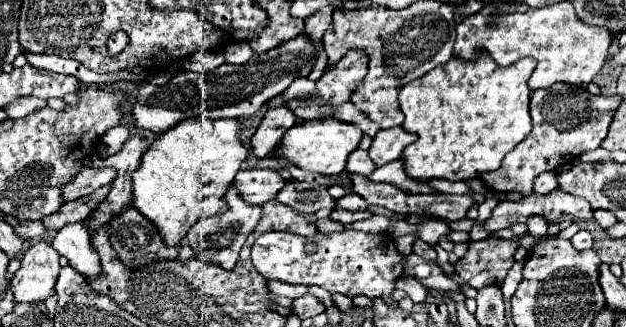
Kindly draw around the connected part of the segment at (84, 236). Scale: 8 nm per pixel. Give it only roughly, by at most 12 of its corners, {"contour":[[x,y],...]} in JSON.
{"contour":[[67,224],[51,246],[79,274],[101,274],[85,224]]}

